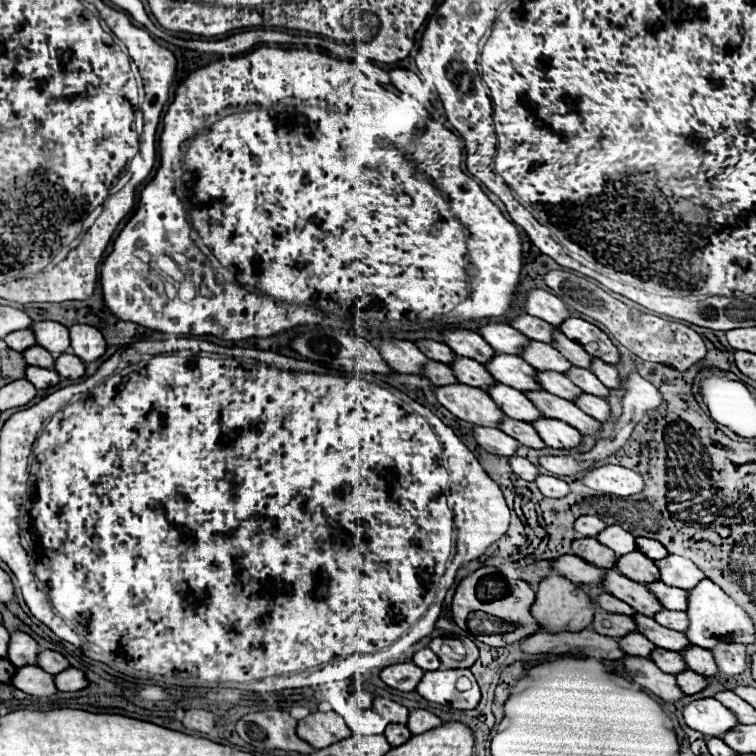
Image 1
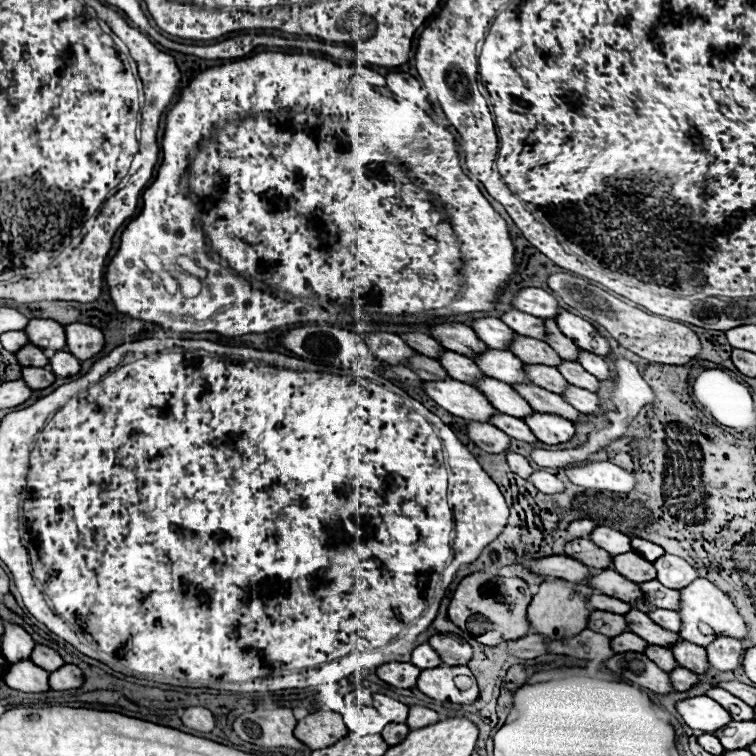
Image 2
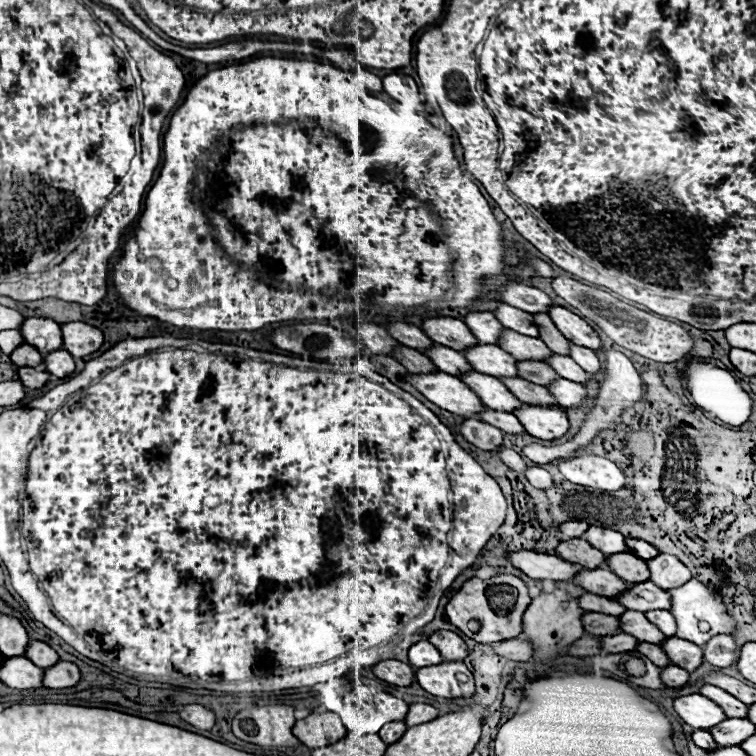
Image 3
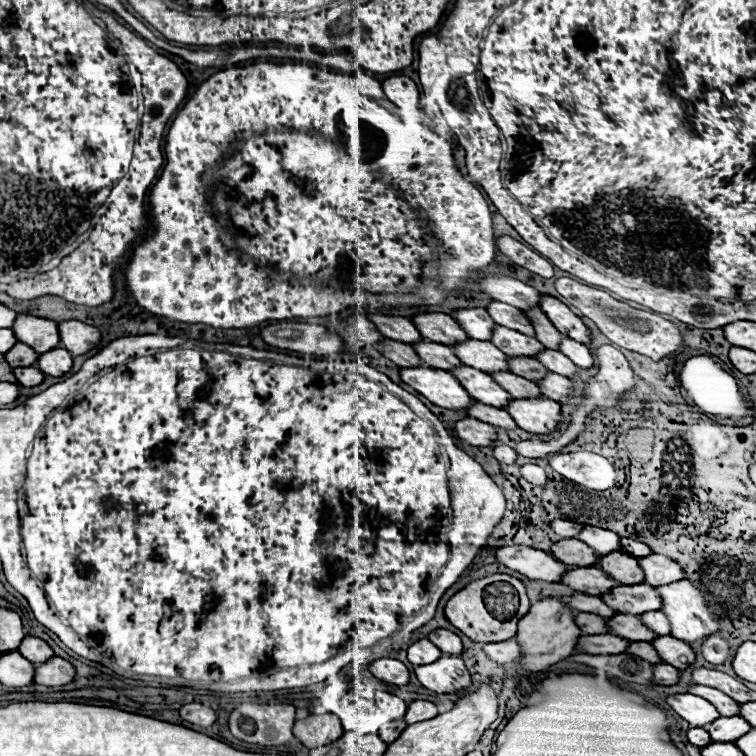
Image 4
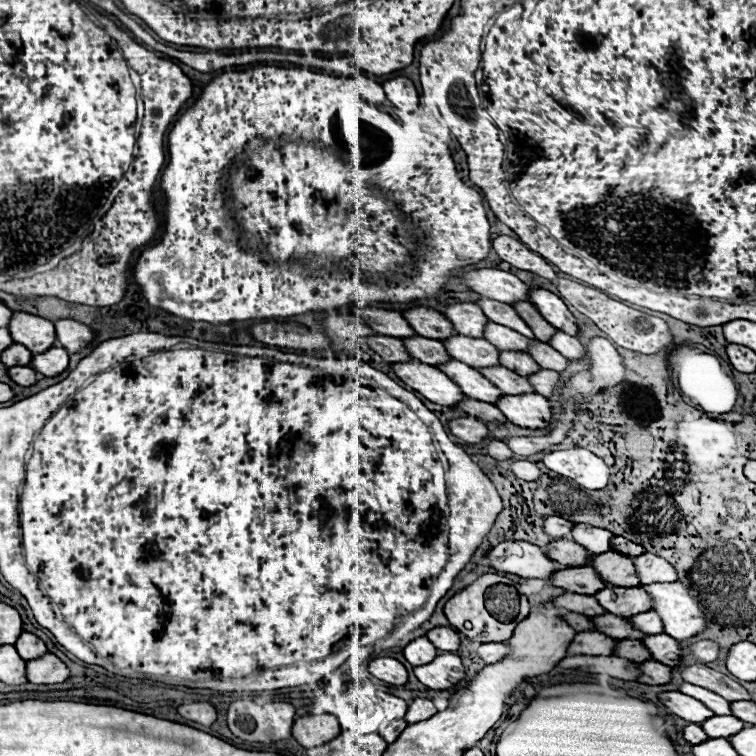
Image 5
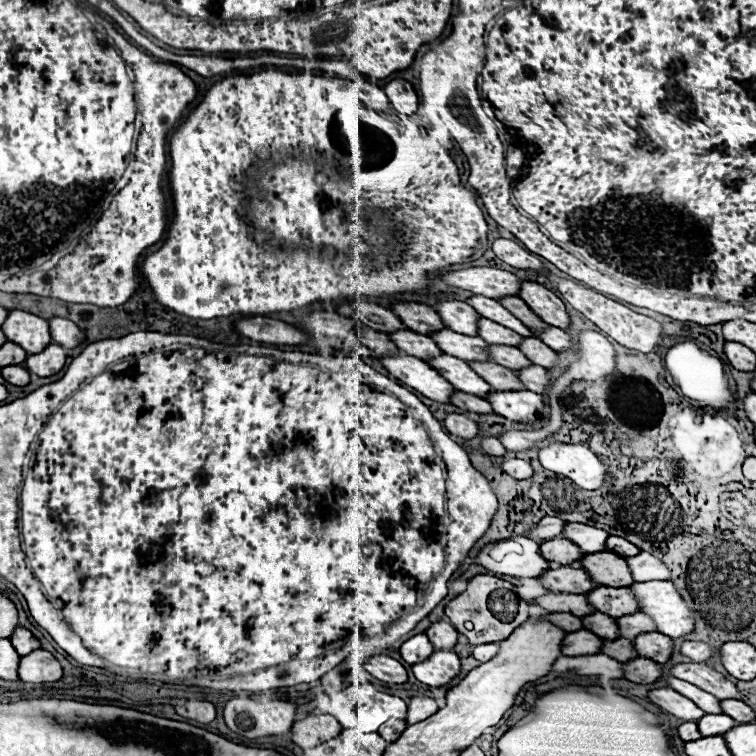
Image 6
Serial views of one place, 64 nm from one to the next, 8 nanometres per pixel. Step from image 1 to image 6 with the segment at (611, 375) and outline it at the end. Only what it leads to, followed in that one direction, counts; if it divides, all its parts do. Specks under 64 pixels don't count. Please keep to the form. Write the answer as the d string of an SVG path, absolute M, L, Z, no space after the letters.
M550 326L548 330L544 330L542 334L538 334L538 338L542 338L544 344L548 344L552 350L556 352L566 352L570 348L574 348L574 342L572 342L572 336L556 326Z

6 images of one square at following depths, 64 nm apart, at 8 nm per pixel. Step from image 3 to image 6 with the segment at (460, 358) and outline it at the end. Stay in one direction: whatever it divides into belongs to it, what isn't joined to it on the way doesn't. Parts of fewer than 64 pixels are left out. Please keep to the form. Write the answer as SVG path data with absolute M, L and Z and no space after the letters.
M400 330L398 334L392 334L390 338L402 348L402 352L406 352L410 356L416 356L416 358L420 358L424 362L428 358L432 360L432 358L438 358L440 354L444 354L430 336L416 334L412 330Z

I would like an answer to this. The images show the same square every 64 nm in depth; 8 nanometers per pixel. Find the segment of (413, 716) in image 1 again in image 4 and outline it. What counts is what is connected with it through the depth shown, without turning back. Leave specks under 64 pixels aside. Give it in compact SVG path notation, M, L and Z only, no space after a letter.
M416 700L408 706L408 712L404 716L404 720L408 724L416 724L416 722L422 722L422 720L430 720L438 716L438 708L432 704L432 702L424 702L424 700Z

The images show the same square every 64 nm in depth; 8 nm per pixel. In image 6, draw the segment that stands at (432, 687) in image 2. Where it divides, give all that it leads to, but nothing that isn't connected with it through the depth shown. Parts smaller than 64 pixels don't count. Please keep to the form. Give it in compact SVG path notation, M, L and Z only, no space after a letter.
M436 650L428 660L414 664L412 672L420 682L440 688L460 674L460 658L452 650Z

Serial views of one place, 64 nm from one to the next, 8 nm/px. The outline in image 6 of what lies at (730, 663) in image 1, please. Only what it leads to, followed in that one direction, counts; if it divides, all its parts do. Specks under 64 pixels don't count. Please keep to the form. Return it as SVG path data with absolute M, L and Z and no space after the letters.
M684 642L680 652L684 656L690 656L694 662L706 662L714 654L714 648L706 642Z

